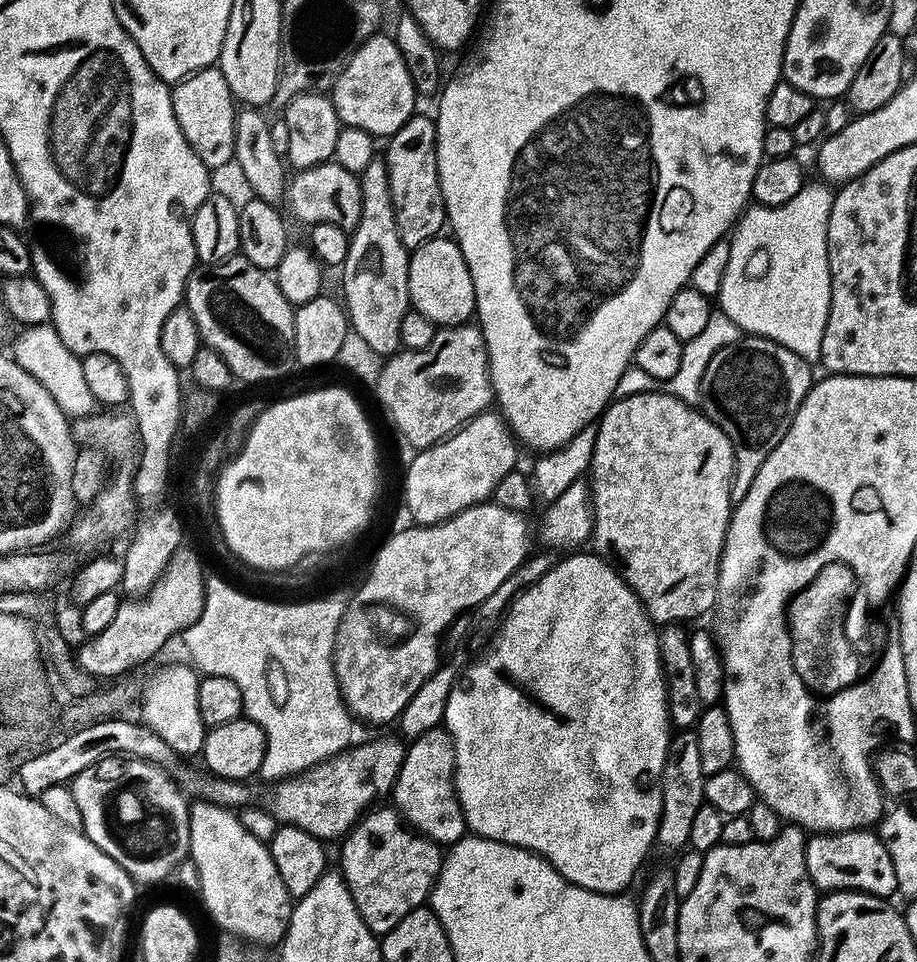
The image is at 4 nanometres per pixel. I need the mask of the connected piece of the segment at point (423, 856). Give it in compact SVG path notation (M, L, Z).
M380 807L365 812L343 837L338 865L362 922L377 938L394 930L410 910L425 907L442 859L441 845L409 827L395 807Z

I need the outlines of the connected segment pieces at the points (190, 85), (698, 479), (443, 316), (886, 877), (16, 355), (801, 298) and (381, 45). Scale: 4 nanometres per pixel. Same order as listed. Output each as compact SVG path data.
M219 67L203 68L201 72L192 73L179 81L171 93L174 118L194 154L202 158L209 170L216 170L223 164L231 165L234 160L234 122L238 110Z
M661 390L661 392L636 392L633 396L622 396L623 395L613 399L612 403L601 412L599 421L595 425L596 437L594 438L594 452L592 454L592 463L590 465L592 506L592 535L590 540L593 545L596 543L597 549L595 548L595 551L599 553L601 557L611 558L617 565L619 565L618 571L620 575L623 576L626 583L632 587L632 591L635 592L644 607L648 609L649 616L652 617L657 625L667 626L677 622L688 622L684 620L696 620L699 616L706 615L707 612L711 613L716 606L716 588L720 585L720 559L724 553L724 539L728 533L728 522L732 518L732 510L734 507L730 502L732 473L736 471L736 463L734 462L734 454L732 453L732 443L730 442L730 438L726 438L726 434L722 434L722 430L718 430L718 426L714 426L714 422L710 422L703 412L697 410L693 405L686 403L684 400L679 400L677 396L673 396L672 393L667 390Z
M444 239L427 240L421 248L415 249L411 253L409 262L409 298L411 307L417 312L426 314L426 318L430 318L437 326L451 326L471 321L476 310L474 282L470 278L470 270L466 266L466 258L455 239Z
M853 830L851 832L825 832L807 837L804 845L806 870L813 886L821 893L829 892L869 892L871 896L891 897L891 892L897 891L894 862L890 862L890 854L880 840L879 835L872 830Z
M49 323L36 324L25 327L14 344L12 359L40 385L45 386L47 392L58 402L60 408L70 410L71 415L83 418L91 415L96 403L90 390L87 389L86 378L83 377L81 357L70 351L62 342L61 336Z
M805 183L802 191L794 194L790 202L782 202L782 206L752 206L741 215L730 236L730 263L722 277L718 297L719 311L727 314L740 327L741 333L770 338L809 362L820 359L822 334L830 314L828 223L834 195L831 187L815 183Z
M377 34L357 44L338 75L331 81L331 88L330 99L341 125L366 130L373 138L394 135L417 111L416 86L412 83L402 54L391 35Z

